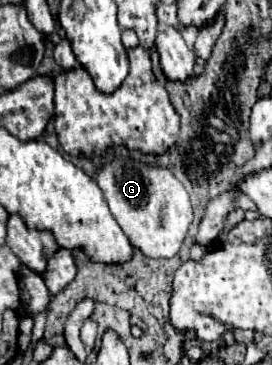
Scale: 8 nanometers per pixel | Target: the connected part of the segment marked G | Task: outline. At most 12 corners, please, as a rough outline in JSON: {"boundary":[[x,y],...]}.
{"boundary":[[113,157],[95,171],[135,249],[179,253],[193,221],[171,169]]}

